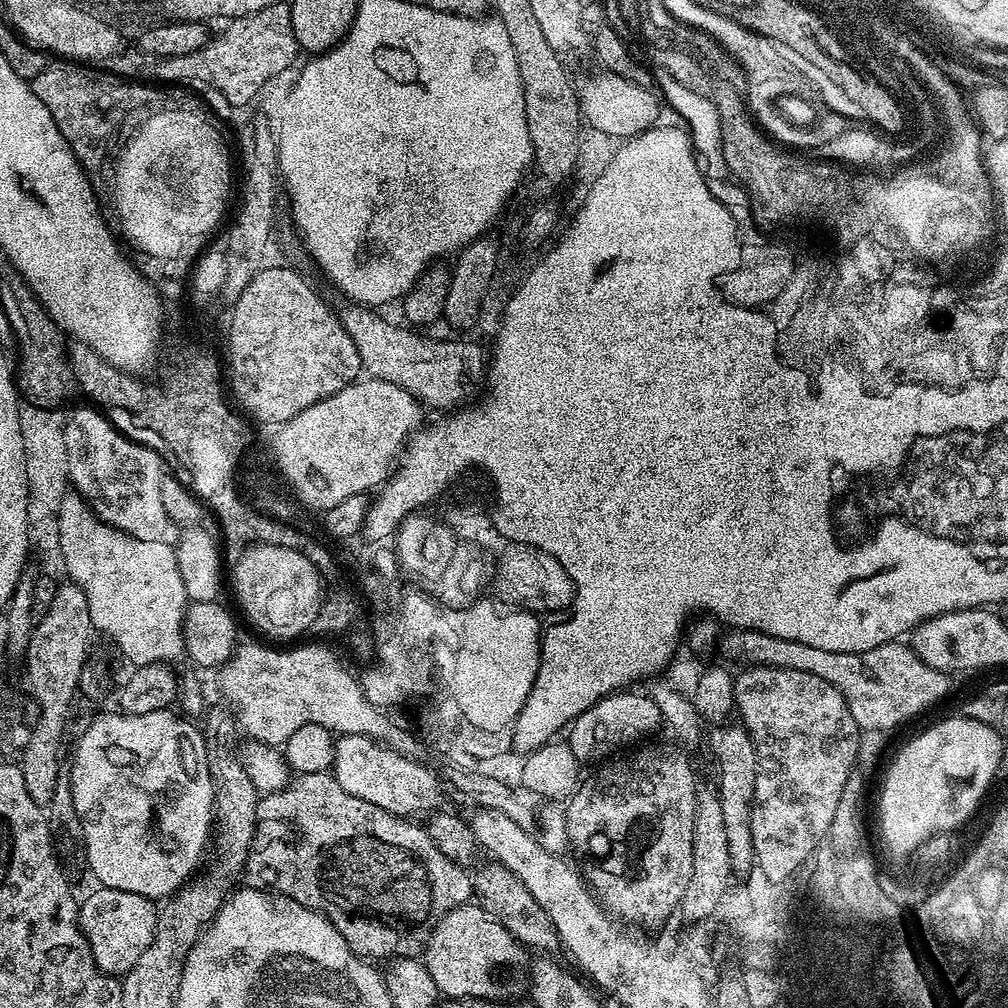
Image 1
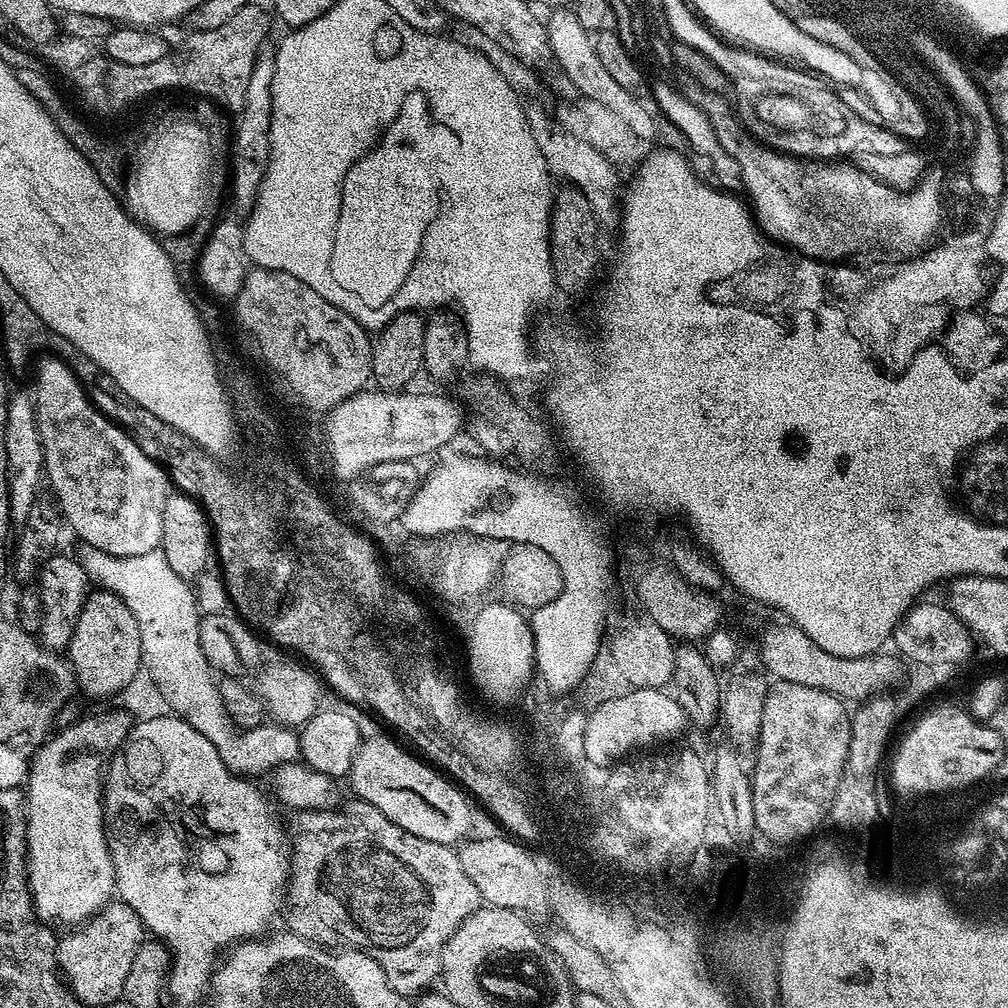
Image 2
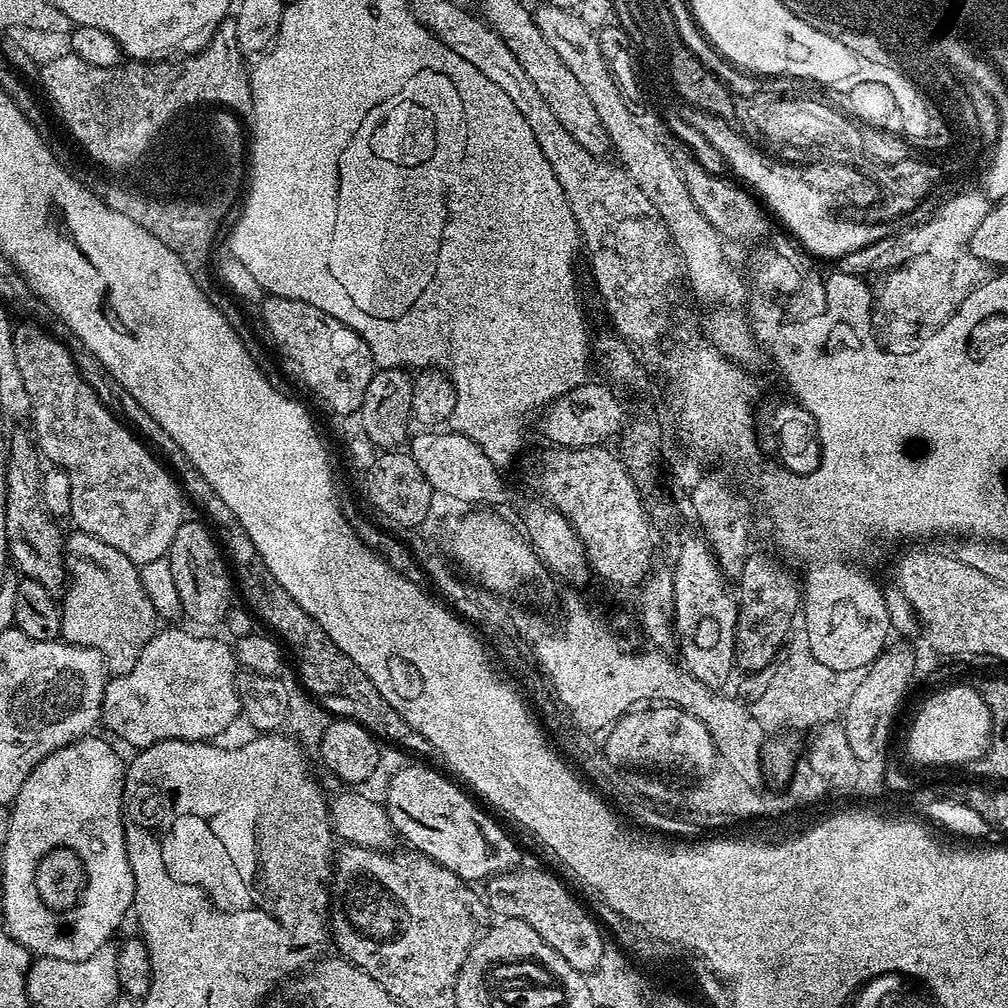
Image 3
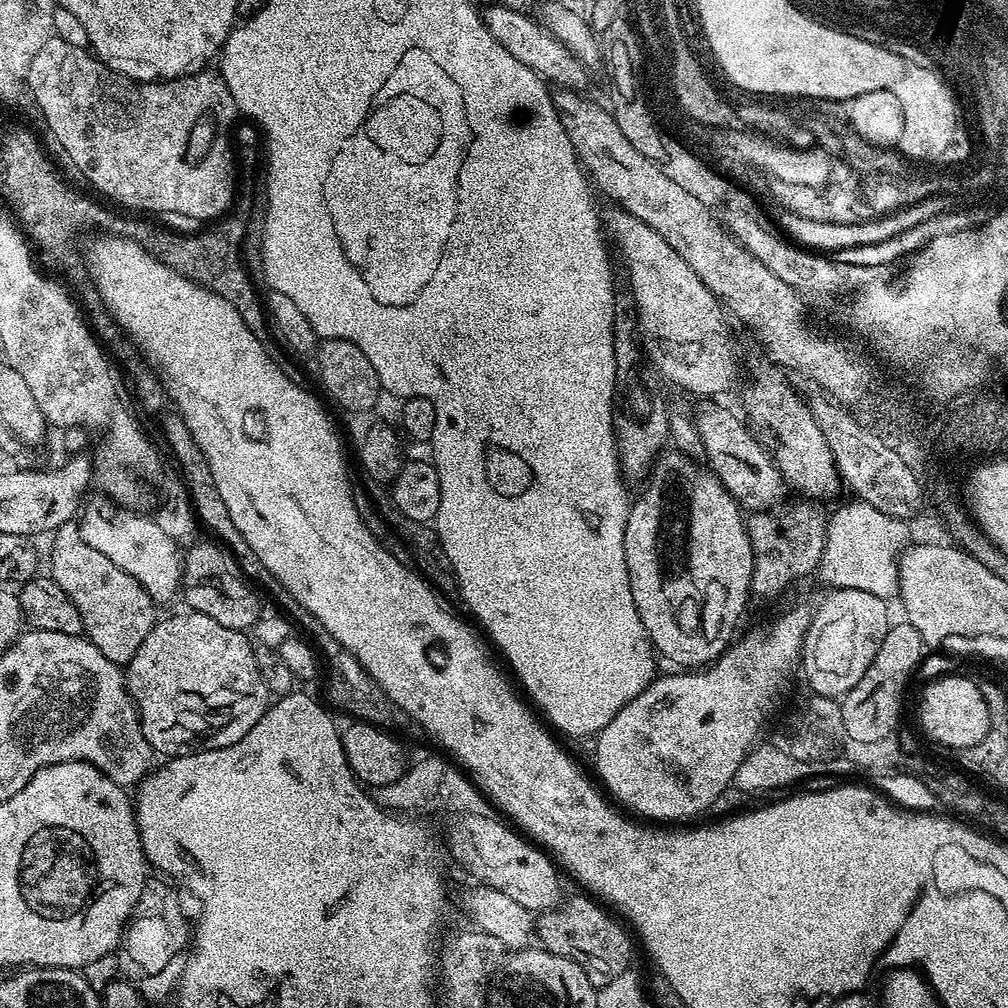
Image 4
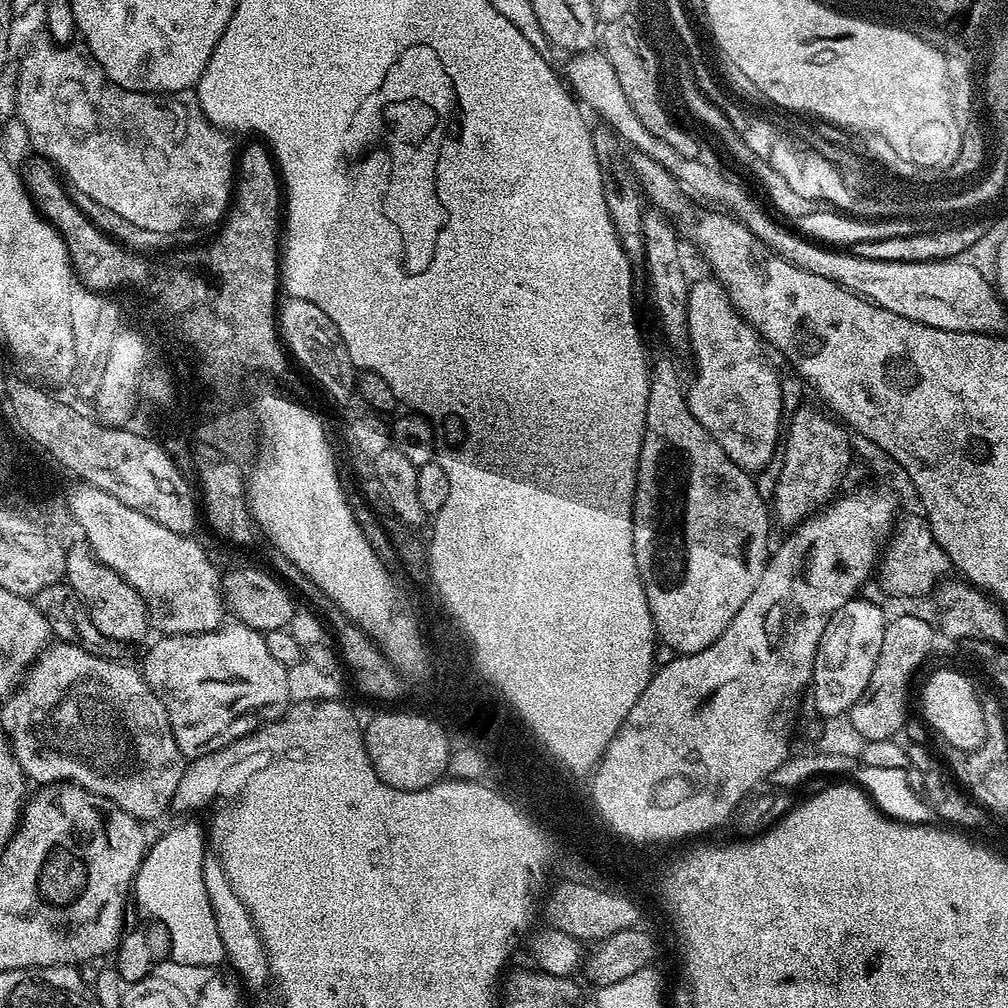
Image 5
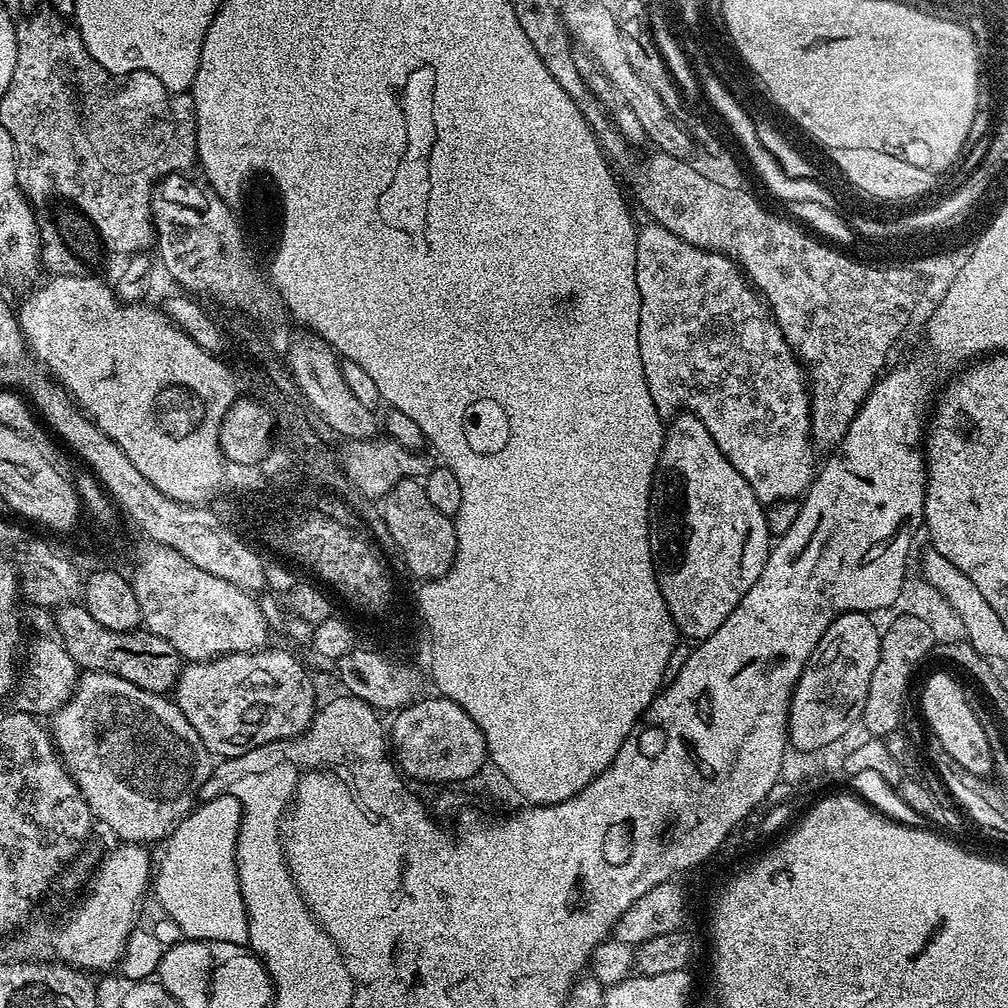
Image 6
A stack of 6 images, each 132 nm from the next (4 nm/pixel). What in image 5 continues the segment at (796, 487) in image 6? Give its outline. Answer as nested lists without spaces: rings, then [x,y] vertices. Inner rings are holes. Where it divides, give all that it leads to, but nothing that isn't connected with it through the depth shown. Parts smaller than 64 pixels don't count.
[[[714,278],[707,279],[708,280],[700,280],[697,284],[695,281],[688,289],[688,348],[690,349],[690,353],[692,352],[692,364],[696,367],[696,373],[692,376],[692,385],[688,384],[686,388],[689,410],[692,412],[694,418],[697,419],[697,422],[714,438],[714,442],[718,442],[718,446],[722,446],[722,450],[726,450],[730,462],[734,462],[746,473],[757,474],[762,471],[768,462],[770,462],[771,456],[781,443],[782,421],[785,419],[784,398],[786,398],[786,392],[775,386],[776,375],[773,375],[772,364],[770,363],[769,357],[765,356],[763,352],[763,342],[759,334],[741,318],[738,309],[730,302],[728,291],[726,291],[726,289],[724,289],[724,287]]]

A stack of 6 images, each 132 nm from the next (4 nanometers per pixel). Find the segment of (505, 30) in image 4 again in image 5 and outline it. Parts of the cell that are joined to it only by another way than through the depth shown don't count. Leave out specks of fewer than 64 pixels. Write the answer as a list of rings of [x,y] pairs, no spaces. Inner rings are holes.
[[[591,50],[569,55],[566,60],[567,68],[566,83],[574,93],[576,100],[589,113],[591,113],[590,111],[597,112],[600,115],[599,119],[612,127],[627,147],[629,144],[630,147],[636,148],[632,150],[635,150],[639,155],[649,156],[651,160],[658,162],[668,172],[672,169],[674,150],[666,142],[662,142],[660,138],[654,138],[654,134],[650,134],[650,130],[646,130],[642,126],[638,114],[634,114],[634,108],[630,106],[630,102],[626,102],[626,94],[623,93],[622,86],[618,83],[618,74],[614,74],[614,66],[610,66],[603,51]]]

